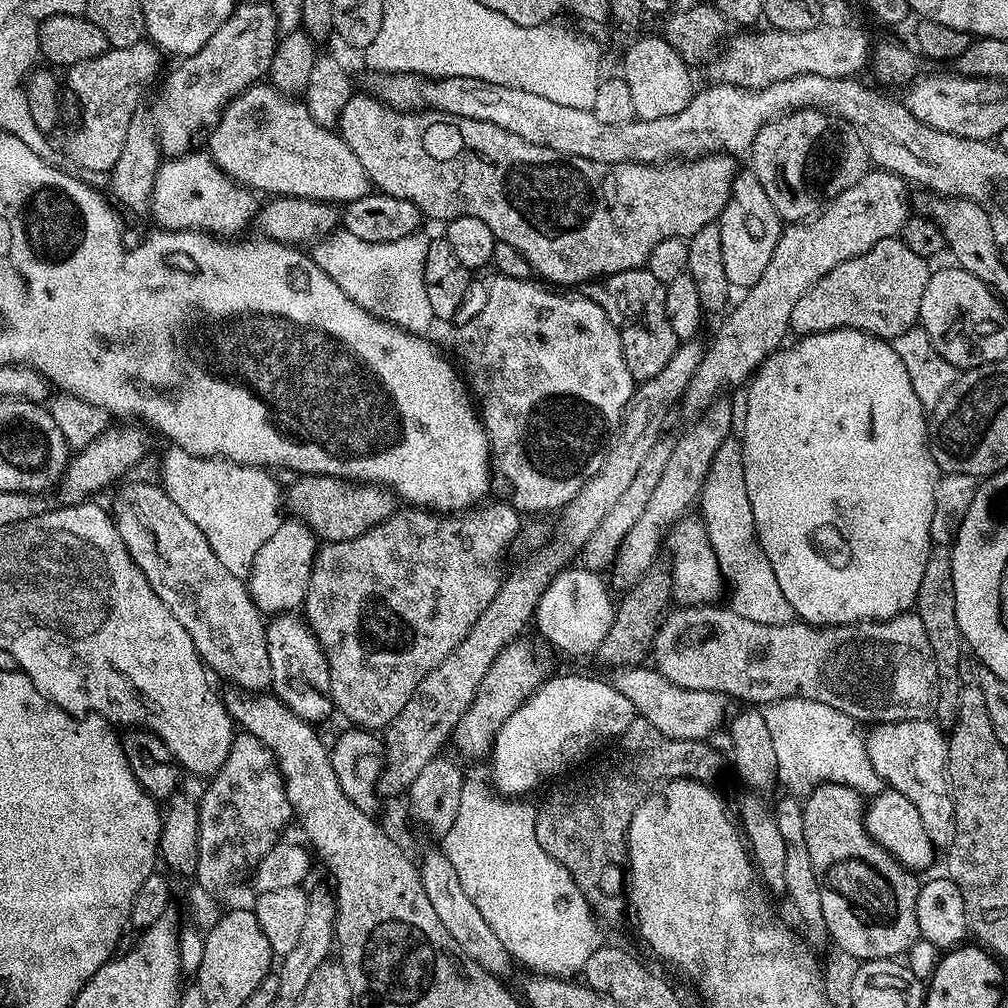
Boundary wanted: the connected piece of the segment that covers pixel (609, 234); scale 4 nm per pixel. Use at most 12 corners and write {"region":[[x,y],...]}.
{"region":[[371,94],[373,189],[478,218],[552,286],[717,223],[737,157],[559,156]]}

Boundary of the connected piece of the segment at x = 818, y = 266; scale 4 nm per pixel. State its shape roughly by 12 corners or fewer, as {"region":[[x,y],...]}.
{"region":[[870,170],[789,223],[723,317],[682,408],[707,412],[785,343],[834,266],[899,233],[905,181]]}

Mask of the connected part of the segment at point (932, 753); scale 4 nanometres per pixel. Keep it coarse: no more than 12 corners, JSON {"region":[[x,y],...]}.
{"region":[[935,719],[867,729],[877,777],[914,802],[930,842],[955,832],[948,742]]}

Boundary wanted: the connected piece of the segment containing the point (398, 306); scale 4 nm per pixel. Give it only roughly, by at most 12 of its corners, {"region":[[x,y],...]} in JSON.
{"region":[[429,237],[362,242],[319,259],[371,316],[427,337]]}

